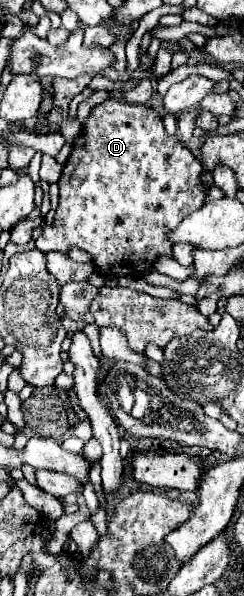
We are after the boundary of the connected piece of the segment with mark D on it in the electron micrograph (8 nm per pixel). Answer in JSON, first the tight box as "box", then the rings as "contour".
{"box":[35,98,207,278],"contour":[[[107,98],[103,104],[93,108],[91,118],[83,126],[83,134],[73,144],[73,152],[67,158],[63,174],[61,174],[61,178],[57,182],[59,184],[59,206],[55,210],[55,220],[53,220],[53,224],[45,224],[43,226],[43,232],[35,240],[35,246],[41,252],[49,252],[49,250],[69,252],[69,248],[81,248],[81,250],[85,250],[85,252],[89,252],[93,256],[93,264],[99,268],[99,272],[116,278],[122,276],[141,278],[141,274],[147,270],[147,266],[153,264],[153,260],[157,256],[171,254],[171,242],[165,240],[165,234],[169,230],[173,230],[173,226],[177,226],[177,222],[181,222],[181,218],[193,214],[195,210],[199,210],[203,206],[203,200],[205,200],[205,194],[207,194],[207,186],[197,186],[197,174],[201,174],[201,162],[175,136],[173,138],[167,136],[167,132],[163,128],[163,122],[161,122],[161,116],[157,116],[157,112],[153,112],[151,108],[141,106],[141,104],[125,104],[123,100]]]}

